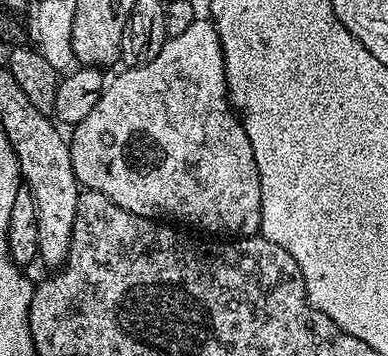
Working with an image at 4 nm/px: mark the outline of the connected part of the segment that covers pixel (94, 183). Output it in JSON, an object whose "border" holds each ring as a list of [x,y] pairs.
{"border":[[[206,17],[195,18],[192,25],[180,37],[169,37],[165,45],[148,61],[139,67],[126,67],[102,88],[100,101],[96,101],[92,113],[84,117],[73,128],[74,136],[69,136],[72,169],[76,173],[79,184],[85,190],[104,193],[108,201],[120,205],[120,209],[128,209],[128,213],[136,213],[145,219],[173,221],[175,224],[187,223],[190,227],[199,227],[199,232],[210,237],[254,237],[262,229],[262,190],[260,189],[260,173],[256,169],[256,157],[252,153],[252,141],[248,141],[248,133],[242,127],[242,120],[236,114],[229,94],[226,90],[226,70],[224,69],[224,53],[220,45],[220,37],[216,33],[213,22]]]}

